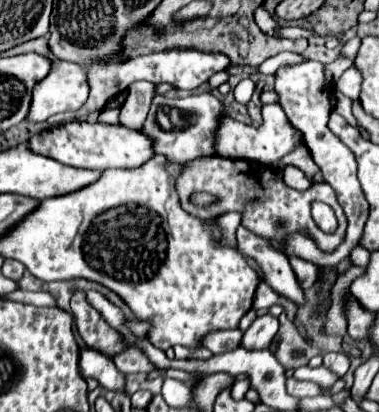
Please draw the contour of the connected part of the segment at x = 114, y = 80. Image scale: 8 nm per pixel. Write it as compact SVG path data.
M189 49L149 53L149 55L127 59L121 63L91 63L91 67L85 69L87 71L87 83L89 83L89 99L85 101L85 105L73 113L53 115L47 119L47 123L49 125L61 125L61 123L67 123L71 119L81 119L81 117L87 117L91 113L103 111L109 101L113 101L119 93L123 93L135 81L171 83L177 89L197 89L199 85L209 81L209 77L223 71L227 65L229 65L229 59L223 53L201 53L201 51L189 51Z

